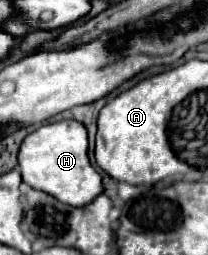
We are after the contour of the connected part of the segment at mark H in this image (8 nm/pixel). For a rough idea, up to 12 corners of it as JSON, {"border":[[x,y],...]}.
{"border":[[67,119],[23,139],[29,187],[67,205],[103,191],[87,129]]}

